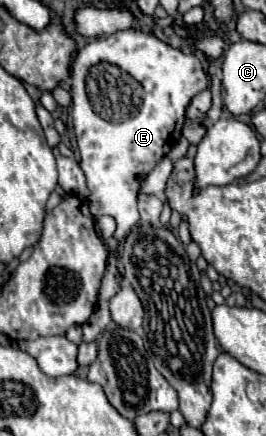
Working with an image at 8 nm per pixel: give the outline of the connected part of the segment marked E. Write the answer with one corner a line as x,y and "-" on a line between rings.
139,29
99,37
77,51
71,67
71,117
91,191
89,209
95,217
109,215
117,221
117,247
109,255
117,261
119,275
123,275
119,247
139,223
139,185
181,139
185,109
207,85
209,77
195,55
185,55

